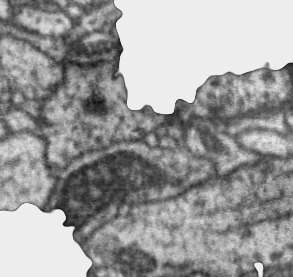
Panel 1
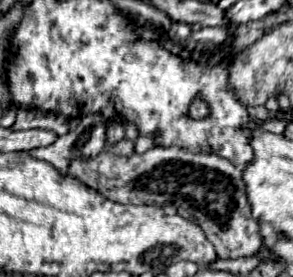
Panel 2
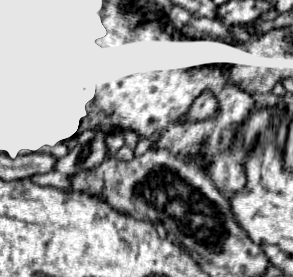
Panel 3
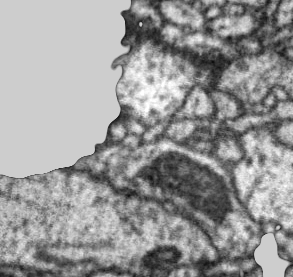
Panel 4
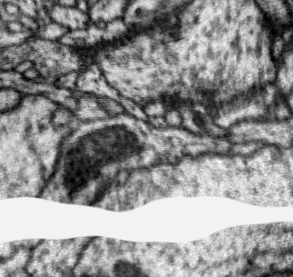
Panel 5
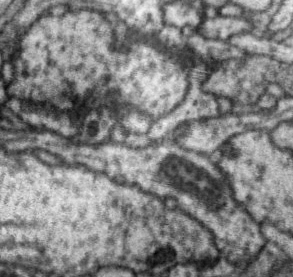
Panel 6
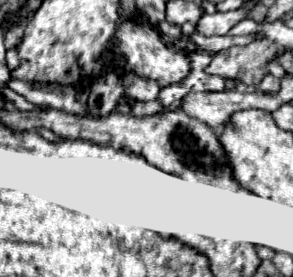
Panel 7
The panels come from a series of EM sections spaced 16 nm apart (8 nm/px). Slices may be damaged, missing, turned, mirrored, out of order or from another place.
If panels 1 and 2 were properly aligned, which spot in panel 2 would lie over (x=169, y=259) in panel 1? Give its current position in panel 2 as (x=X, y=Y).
(x=121, y=256)

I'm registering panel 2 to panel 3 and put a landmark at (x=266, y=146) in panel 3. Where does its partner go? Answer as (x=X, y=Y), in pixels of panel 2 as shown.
(x=263, y=133)

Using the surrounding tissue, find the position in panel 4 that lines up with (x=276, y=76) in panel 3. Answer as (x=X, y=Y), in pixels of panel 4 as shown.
(x=270, y=85)

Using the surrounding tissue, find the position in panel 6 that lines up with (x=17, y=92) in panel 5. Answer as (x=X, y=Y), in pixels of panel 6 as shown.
(x=277, y=126)

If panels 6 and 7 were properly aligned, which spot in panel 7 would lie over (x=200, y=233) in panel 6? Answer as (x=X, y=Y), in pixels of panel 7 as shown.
(x=194, y=262)

